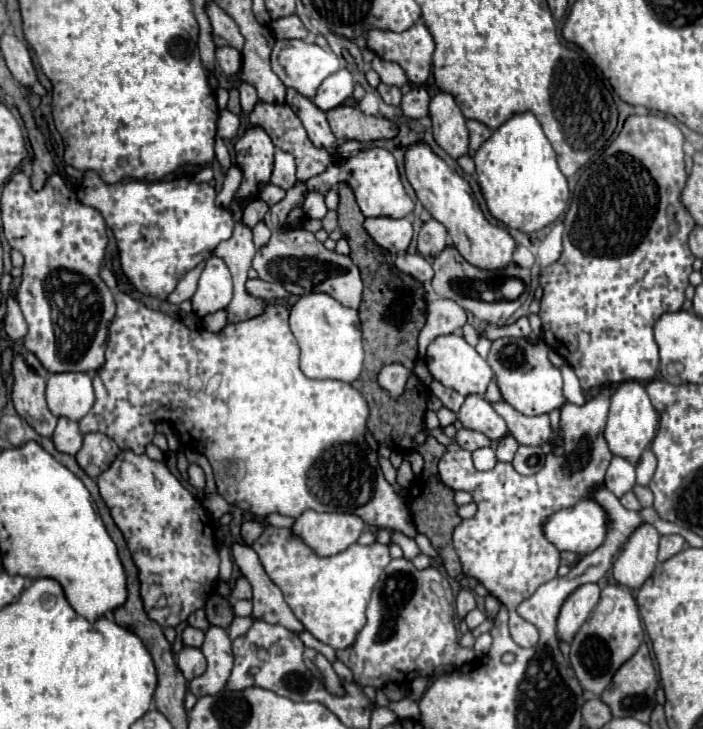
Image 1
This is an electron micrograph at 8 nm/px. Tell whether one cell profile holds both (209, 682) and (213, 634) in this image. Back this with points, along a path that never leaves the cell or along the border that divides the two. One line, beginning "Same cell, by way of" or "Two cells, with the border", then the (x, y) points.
Same cell, by way of (222, 680), (218, 647)

